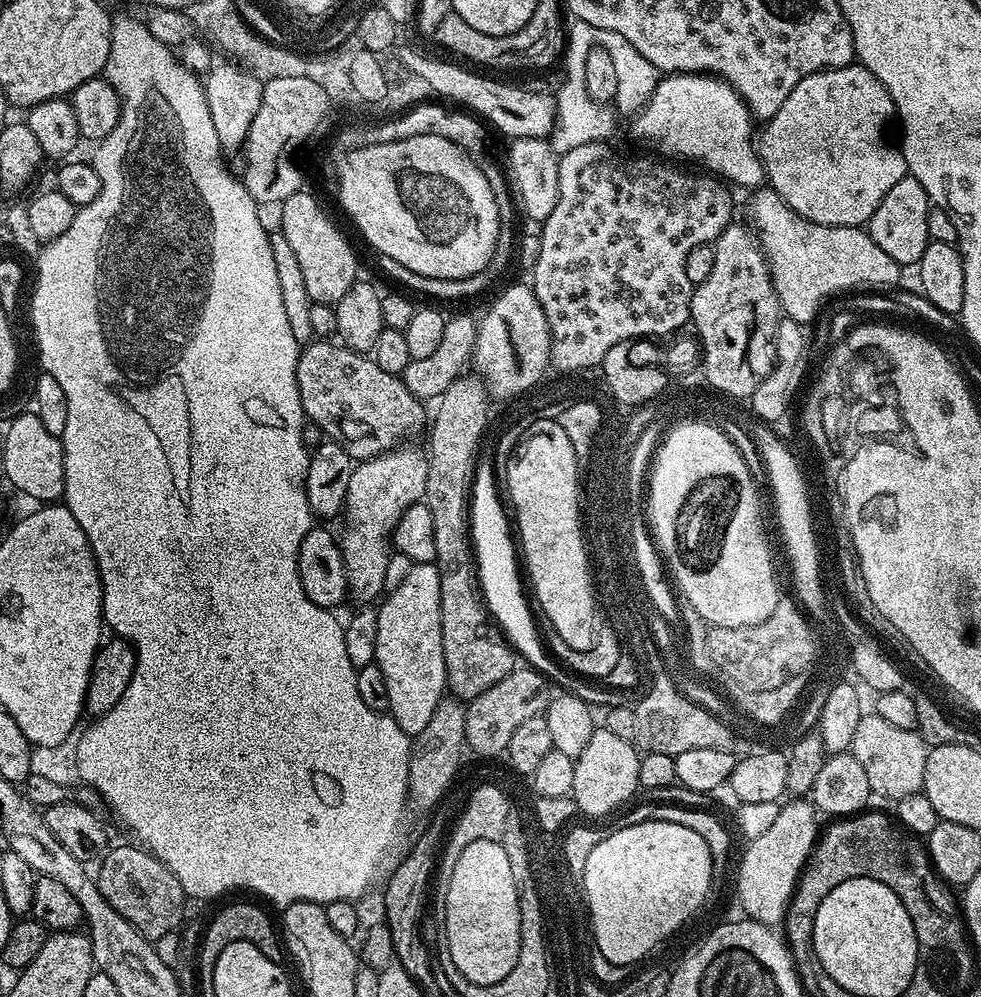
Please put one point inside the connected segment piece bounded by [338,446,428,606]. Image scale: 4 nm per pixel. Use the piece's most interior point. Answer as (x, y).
(382, 488)

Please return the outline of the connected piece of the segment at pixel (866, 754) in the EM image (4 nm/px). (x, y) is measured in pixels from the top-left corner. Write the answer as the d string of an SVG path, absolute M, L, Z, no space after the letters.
M872 715L860 717L850 751L854 758L858 758L862 770L866 770L866 778L870 781L873 793L877 797L885 796L889 802L895 802L906 798L906 794L914 794L923 789L928 749L929 745L924 743L915 728L902 730L886 722L886 718Z

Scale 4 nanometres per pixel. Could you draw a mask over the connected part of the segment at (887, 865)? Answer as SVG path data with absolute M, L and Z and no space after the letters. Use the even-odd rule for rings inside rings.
M866 810L850 817L832 822L821 833L813 853L805 865L796 889L789 901L786 920L813 920L817 908L826 896L843 881L850 878L868 877L882 882L898 894L899 901L905 906L910 920L914 923L918 944L932 944L932 936L940 936L940 904L958 904L953 891L941 880L931 865L925 851L914 844L911 835L896 827L895 821L873 810ZM928 924L936 928L928 936Z

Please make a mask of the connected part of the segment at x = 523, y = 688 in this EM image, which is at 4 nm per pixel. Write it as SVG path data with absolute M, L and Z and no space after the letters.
M517 666L510 674L506 674L506 678L502 678L502 682L494 682L490 690L478 694L478 698L467 701L465 745L471 750L473 748L480 756L503 757L510 746L514 730L518 730L522 722L541 715L548 707L550 699L548 684L549 677L543 672L537 672L531 666Z

